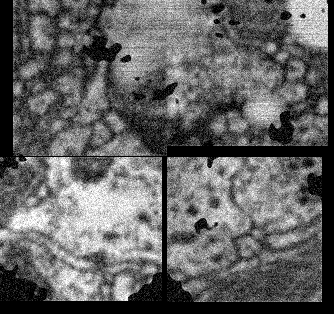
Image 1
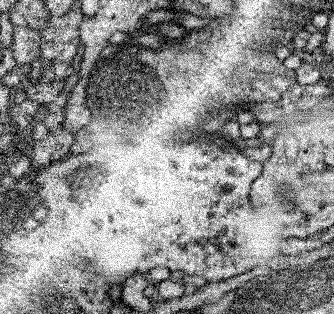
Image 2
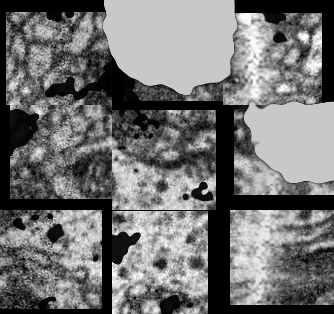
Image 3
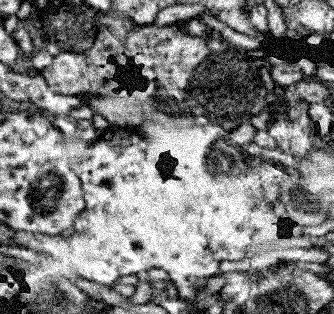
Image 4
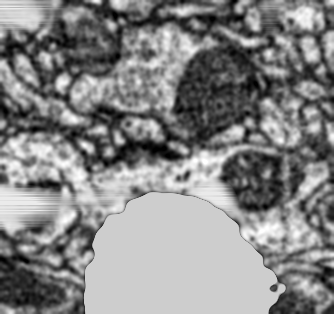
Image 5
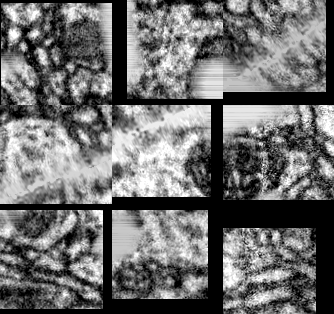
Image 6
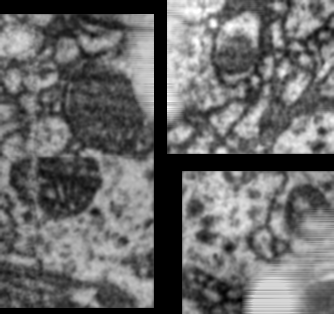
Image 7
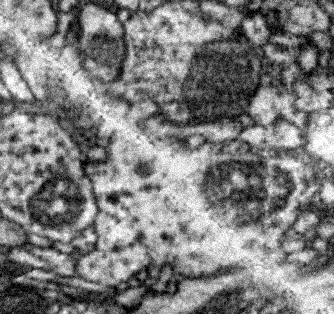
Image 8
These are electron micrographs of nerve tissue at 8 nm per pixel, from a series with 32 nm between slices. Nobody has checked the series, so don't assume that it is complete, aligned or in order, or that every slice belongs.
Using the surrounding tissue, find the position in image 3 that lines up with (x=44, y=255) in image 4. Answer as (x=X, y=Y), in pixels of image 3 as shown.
(x=289, y=248)

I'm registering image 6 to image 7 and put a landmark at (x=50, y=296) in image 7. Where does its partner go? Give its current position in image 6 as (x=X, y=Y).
(x=230, y=313)

